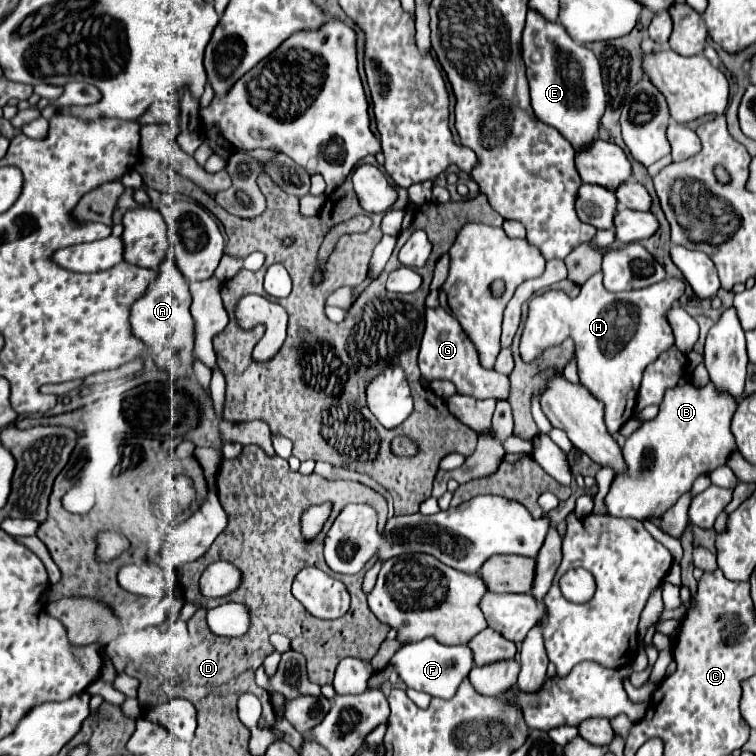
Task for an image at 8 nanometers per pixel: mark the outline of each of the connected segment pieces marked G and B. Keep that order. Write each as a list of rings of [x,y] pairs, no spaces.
[[[425,309],[425,333],[421,339],[421,351],[419,351],[419,369],[421,375],[429,381],[433,379],[449,379],[455,383],[457,391],[475,399],[497,399],[505,401],[509,397],[511,385],[509,377],[479,367],[479,357],[475,355],[475,347],[471,347],[471,341],[467,335],[463,335],[463,329],[459,323],[443,309]]]
[[[687,383],[667,391],[663,403],[659,405],[659,415],[651,421],[645,421],[641,429],[627,437],[621,449],[627,469],[625,473],[615,475],[611,489],[605,495],[607,513],[613,517],[631,517],[639,521],[663,517],[663,513],[667,513],[673,507],[673,503],[677,503],[677,499],[691,489],[693,481],[699,475],[709,475],[713,469],[725,465],[729,455],[737,449],[735,437],[731,433],[731,417],[735,409],[737,401],[727,399],[727,395],[715,395],[715,387],[711,387],[711,383],[701,389]]]

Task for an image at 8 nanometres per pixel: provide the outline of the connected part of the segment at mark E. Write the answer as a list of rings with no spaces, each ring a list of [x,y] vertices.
[[[533,11],[527,13],[521,49],[527,65],[531,107],[537,119],[555,127],[575,149],[585,147],[597,137],[599,119],[609,99],[595,53],[577,45],[561,25],[551,23]]]

